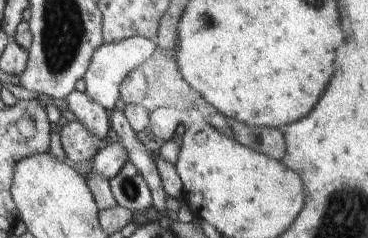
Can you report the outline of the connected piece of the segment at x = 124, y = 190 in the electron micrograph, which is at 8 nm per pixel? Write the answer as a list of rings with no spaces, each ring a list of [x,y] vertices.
[[[128,161],[113,179],[109,179],[110,188],[116,202],[126,210],[137,212],[153,207],[151,192],[137,171]]]

